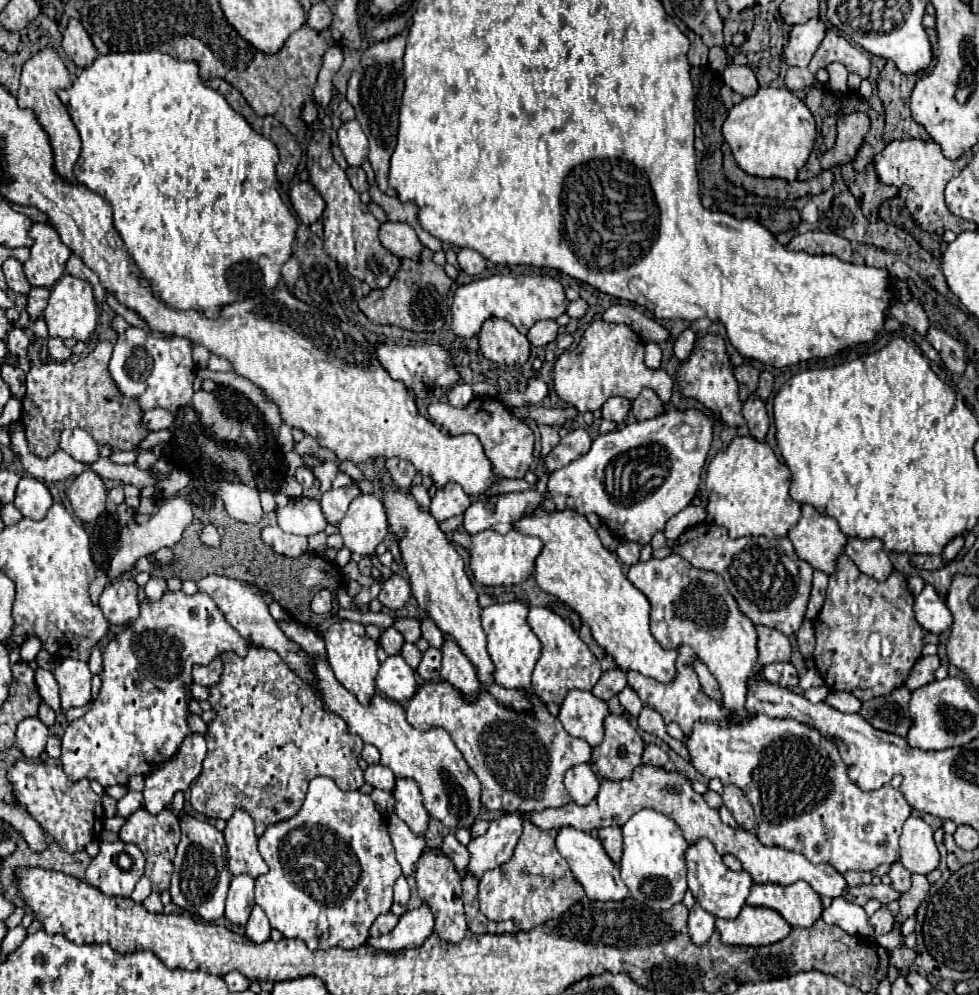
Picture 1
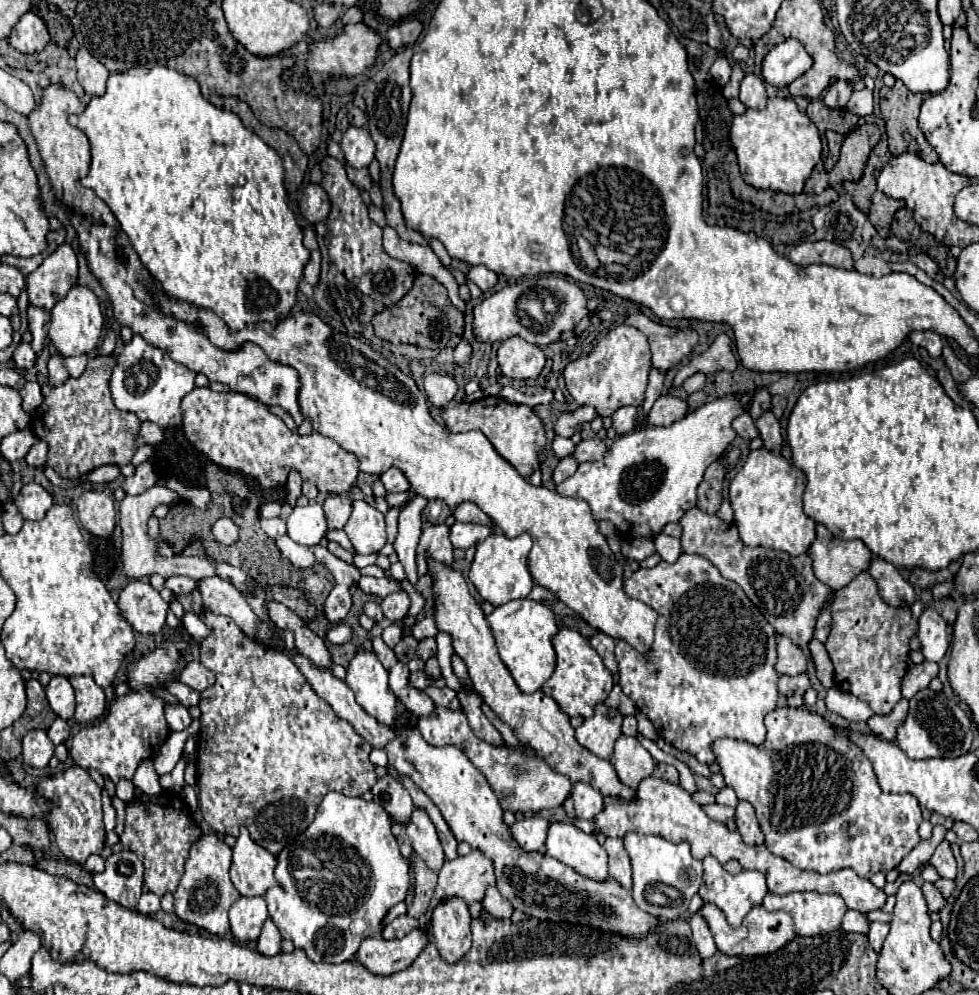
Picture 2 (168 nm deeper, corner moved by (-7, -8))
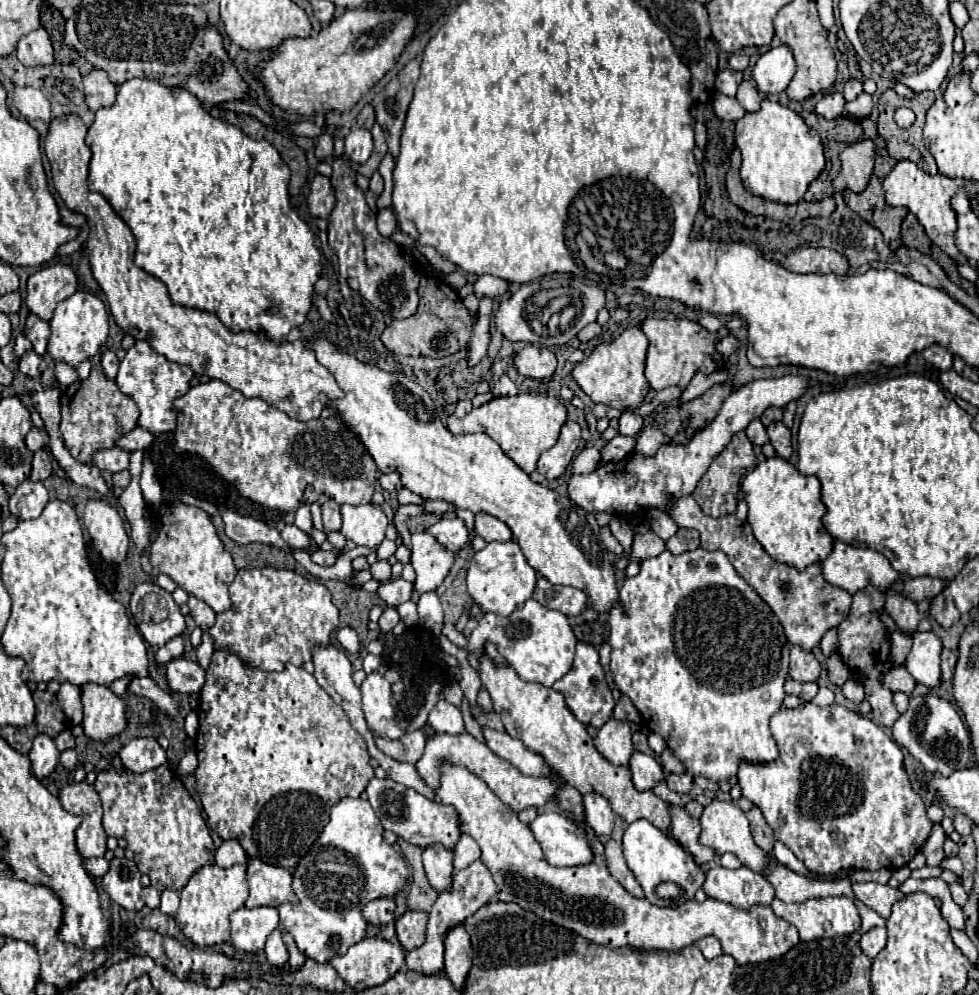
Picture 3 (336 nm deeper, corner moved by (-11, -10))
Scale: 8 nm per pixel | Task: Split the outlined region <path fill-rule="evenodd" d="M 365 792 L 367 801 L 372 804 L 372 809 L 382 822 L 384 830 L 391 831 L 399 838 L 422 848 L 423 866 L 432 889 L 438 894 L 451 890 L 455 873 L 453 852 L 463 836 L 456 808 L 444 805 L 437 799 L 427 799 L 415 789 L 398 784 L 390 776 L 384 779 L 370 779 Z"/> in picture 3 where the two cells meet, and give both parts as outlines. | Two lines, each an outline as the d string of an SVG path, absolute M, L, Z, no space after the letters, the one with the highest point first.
M390 776L384 779L370 779L365 792L368 796L367 801L372 804L372 809L382 822L383 829L395 833L399 838L422 850L431 845L442 844L445 849L454 852L463 836L459 813L455 807L444 805L437 799L427 799L415 789L398 784Z
M436 844L423 849L422 858L425 873L432 889L438 894L451 890L455 873L453 852L445 849L442 844Z

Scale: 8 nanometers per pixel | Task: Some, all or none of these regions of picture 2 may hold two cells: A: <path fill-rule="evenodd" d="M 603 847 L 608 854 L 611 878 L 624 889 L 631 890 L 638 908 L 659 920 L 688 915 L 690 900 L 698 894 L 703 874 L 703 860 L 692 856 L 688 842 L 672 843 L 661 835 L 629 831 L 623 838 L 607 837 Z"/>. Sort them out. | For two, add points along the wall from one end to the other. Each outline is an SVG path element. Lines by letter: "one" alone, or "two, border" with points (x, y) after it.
A: two, border (623, 838), (624, 848), (630, 860), (631, 889)

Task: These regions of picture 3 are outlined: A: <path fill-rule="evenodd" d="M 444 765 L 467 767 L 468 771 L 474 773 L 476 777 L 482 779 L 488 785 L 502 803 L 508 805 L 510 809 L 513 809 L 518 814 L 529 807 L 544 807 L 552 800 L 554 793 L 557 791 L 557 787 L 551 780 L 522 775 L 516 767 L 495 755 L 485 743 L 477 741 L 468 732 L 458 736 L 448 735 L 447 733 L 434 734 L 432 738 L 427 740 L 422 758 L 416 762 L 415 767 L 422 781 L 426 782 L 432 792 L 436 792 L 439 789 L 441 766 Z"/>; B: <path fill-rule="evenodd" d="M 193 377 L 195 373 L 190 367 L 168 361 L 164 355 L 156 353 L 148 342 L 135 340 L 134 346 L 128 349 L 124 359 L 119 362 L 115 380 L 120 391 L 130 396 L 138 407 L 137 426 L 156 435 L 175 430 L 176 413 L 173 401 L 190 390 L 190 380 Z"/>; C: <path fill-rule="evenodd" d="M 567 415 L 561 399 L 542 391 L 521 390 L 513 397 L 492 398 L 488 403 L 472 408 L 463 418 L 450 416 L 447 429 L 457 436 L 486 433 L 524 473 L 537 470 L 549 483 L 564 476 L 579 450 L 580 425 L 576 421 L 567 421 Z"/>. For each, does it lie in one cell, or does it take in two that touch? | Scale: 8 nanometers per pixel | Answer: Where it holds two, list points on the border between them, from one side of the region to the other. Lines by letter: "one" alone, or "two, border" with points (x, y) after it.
A: one
B: one
C: two, border (566, 420), (560, 427), (555, 443), (550, 448), (544, 450), (537, 458), (537, 469)

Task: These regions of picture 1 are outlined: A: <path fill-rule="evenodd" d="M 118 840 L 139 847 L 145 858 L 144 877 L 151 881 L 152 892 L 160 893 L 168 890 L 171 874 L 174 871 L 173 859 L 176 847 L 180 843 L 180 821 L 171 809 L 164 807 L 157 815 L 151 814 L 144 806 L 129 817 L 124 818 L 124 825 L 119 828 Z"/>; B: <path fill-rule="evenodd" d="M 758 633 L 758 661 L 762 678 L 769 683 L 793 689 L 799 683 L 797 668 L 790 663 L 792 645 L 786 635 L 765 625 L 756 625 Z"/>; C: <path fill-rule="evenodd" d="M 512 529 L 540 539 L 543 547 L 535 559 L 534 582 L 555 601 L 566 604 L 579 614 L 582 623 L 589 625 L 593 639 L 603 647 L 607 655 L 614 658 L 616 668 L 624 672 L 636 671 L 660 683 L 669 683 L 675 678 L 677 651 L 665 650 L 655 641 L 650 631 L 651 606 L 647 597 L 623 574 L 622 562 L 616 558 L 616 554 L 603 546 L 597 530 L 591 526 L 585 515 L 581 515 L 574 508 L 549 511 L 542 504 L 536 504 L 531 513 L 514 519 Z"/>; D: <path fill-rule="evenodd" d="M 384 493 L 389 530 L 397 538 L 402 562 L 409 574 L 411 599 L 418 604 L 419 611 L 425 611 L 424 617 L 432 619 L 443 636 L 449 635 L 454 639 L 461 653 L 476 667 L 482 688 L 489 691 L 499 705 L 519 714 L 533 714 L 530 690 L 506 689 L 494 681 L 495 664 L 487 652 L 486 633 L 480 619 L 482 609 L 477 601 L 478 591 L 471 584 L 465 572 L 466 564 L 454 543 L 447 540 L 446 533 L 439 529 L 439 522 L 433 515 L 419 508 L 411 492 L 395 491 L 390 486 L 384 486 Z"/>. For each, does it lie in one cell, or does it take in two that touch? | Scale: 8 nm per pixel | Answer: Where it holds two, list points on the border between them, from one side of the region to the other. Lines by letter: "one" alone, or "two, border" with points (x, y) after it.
A: one
B: two, border (789, 662), (771, 662), (762, 666)
C: one
D: one

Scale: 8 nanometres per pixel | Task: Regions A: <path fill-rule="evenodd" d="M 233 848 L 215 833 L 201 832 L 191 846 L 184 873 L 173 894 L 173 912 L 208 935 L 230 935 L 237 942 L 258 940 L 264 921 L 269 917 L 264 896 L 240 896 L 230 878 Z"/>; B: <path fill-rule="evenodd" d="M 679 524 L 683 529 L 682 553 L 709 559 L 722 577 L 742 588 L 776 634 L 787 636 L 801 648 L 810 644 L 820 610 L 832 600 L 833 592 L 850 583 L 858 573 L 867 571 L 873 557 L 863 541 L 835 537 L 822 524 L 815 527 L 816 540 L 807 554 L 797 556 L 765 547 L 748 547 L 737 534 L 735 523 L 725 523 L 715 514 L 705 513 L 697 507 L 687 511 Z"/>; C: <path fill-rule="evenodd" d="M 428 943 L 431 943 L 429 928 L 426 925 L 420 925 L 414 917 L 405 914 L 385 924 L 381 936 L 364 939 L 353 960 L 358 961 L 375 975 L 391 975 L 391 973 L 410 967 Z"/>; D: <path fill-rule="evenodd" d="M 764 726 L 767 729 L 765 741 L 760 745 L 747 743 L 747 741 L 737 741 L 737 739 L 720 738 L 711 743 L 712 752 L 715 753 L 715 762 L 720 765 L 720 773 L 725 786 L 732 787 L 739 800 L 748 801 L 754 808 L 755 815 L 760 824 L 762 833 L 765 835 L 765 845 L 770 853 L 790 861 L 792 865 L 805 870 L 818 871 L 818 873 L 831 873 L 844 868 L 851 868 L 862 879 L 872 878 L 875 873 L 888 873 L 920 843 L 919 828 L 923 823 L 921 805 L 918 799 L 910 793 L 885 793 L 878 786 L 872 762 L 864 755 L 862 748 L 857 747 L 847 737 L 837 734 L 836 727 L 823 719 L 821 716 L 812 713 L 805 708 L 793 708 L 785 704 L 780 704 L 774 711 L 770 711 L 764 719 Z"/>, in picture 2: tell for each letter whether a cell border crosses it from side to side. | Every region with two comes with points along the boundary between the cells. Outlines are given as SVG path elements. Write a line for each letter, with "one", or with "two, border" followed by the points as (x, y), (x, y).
A: two, border (241, 896), (228, 910), (229, 933)
B: two, border (807, 553), (812, 563), (813, 572), (833, 591)
C: two, border (420, 925), (398, 938), (387, 939), (380, 936)
D: one

